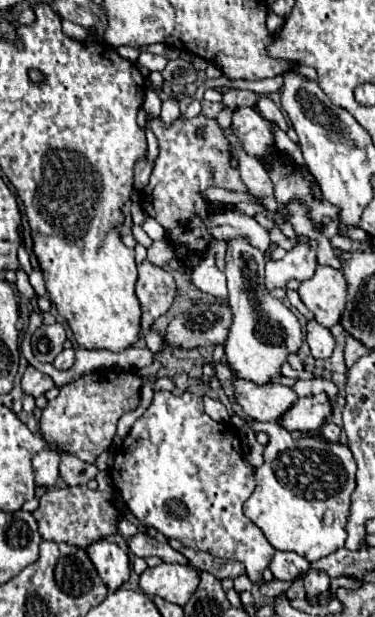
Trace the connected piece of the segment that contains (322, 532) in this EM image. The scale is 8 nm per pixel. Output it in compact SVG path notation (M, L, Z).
M254 423L254 429L266 431L270 435L270 441L264 449L264 465L256 471L256 489L250 495L250 499L244 503L244 515L262 529L262 533L266 535L266 539L270 541L270 545L274 549L294 551L294 553L306 557L310 563L340 549L346 541L344 525L348 519L350 495L356 487L356 481L354 481L356 461L348 449L348 445L328 443L320 437L294 439L290 435L290 431L286 431L278 423L276 425Z

